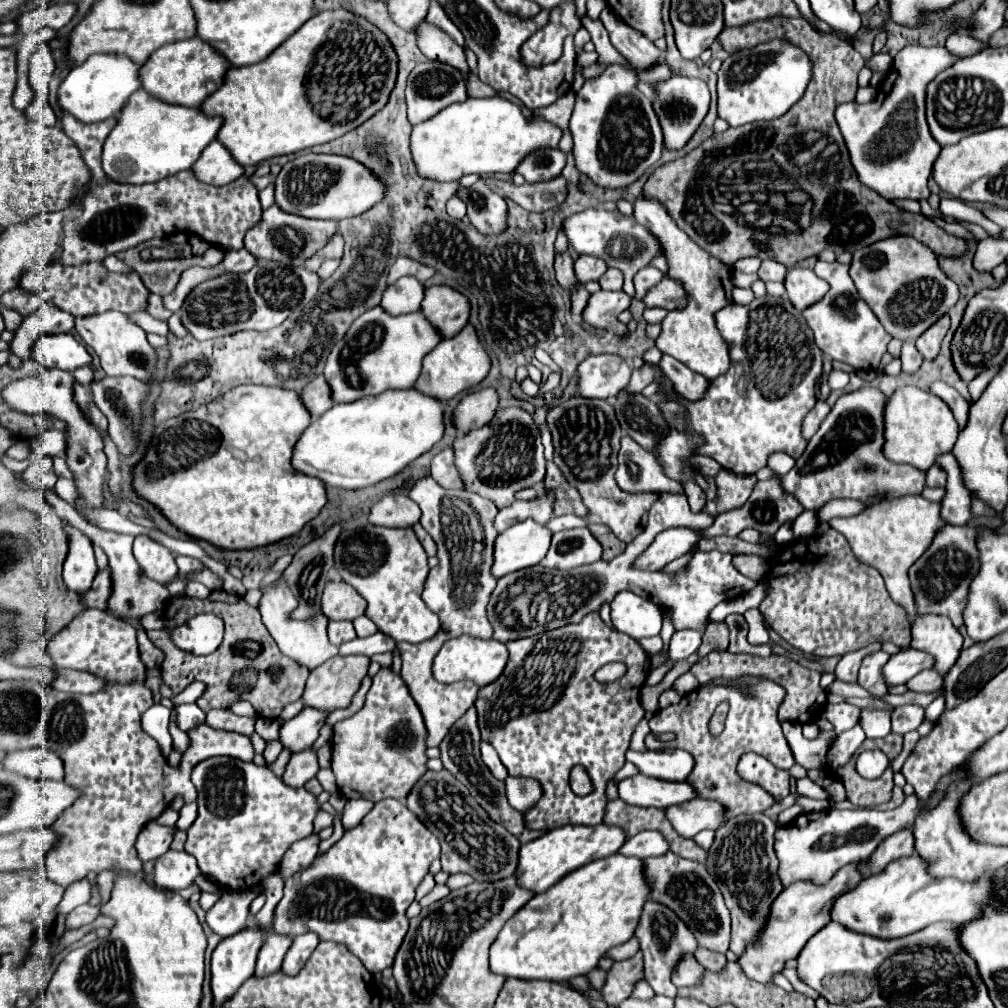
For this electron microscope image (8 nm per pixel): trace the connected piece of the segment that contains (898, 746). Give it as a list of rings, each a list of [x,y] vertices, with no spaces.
[[[890,732],[888,736],[884,738],[878,738],[878,740],[866,740],[858,752],[862,750],[868,750],[868,748],[878,748],[882,750],[884,754],[888,754],[888,758],[896,758],[902,750],[902,736],[896,736],[894,732]]]

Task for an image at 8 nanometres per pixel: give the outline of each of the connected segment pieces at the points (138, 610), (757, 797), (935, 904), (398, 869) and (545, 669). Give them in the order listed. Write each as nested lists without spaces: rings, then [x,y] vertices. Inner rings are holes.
[[[44,490],[44,496],[46,500],[50,502],[50,506],[54,508],[54,512],[60,516],[60,518],[66,518],[72,526],[80,528],[90,540],[92,544],[100,546],[106,556],[108,556],[108,566],[110,566],[110,572],[112,572],[112,596],[108,598],[108,604],[106,604],[106,610],[110,614],[114,614],[116,618],[120,620],[140,620],[144,618],[144,614],[150,614],[154,610],[158,610],[168,598],[170,598],[170,592],[166,586],[154,582],[154,580],[148,580],[144,574],[142,574],[142,568],[140,564],[136,564],[134,556],[132,556],[132,542],[134,542],[134,536],[124,536],[124,534],[118,534],[118,532],[106,532],[106,530],[100,530],[92,524],[88,524],[68,502],[64,502],[54,490]]]
[[[740,676],[738,682],[740,682],[740,688],[702,686],[682,696],[680,704],[658,710],[650,718],[650,732],[644,740],[647,750],[658,751],[666,748],[690,752],[694,758],[694,768],[688,776],[688,784],[696,784],[696,792],[700,792],[700,798],[716,800],[724,804],[724,808],[728,808],[728,818],[738,814],[764,812],[776,802],[776,798],[768,794],[762,786],[746,782],[736,774],[736,764],[740,754],[756,752],[783,770],[788,770],[796,764],[776,716],[786,696],[784,688],[772,680],[764,680],[762,676]],[[744,690],[748,690],[748,694]],[[722,700],[728,700],[730,704],[726,728],[720,736],[712,736],[708,730],[708,722],[712,718],[712,712]],[[664,732],[672,732],[676,738],[670,742],[662,742],[658,736]]]
[[[920,856],[900,858],[888,864],[878,876],[862,880],[856,888],[848,890],[832,904],[832,920],[852,928],[852,932],[876,936],[876,938],[900,938],[934,922],[968,922],[980,916],[982,908],[990,908],[992,884],[990,876],[978,884],[960,882],[956,878],[932,878],[926,872],[926,864]]]
[[[394,798],[378,802],[358,826],[344,832],[344,836],[316,860],[296,872],[286,880],[284,898],[274,908],[272,930],[284,936],[300,936],[306,932],[316,932],[322,942],[344,944],[352,954],[356,954],[362,964],[372,972],[380,972],[392,966],[396,950],[408,930],[406,908],[414,900],[414,890],[426,876],[432,860],[440,856],[438,838],[418,820],[414,812],[408,810],[404,802]]]
[[[598,612],[586,614],[580,624],[566,624],[564,628],[514,640],[506,646],[510,660],[504,668],[504,674],[478,692],[476,708],[482,740],[496,748],[502,764],[508,768],[508,774],[530,776],[542,782],[544,794],[540,802],[526,812],[528,828],[552,830],[566,824],[600,824],[606,808],[606,782],[624,766],[630,738],[636,730],[636,724],[644,718],[644,708],[640,706],[640,688],[644,686],[644,680],[650,672],[650,656],[634,638],[606,626]],[[614,660],[628,666],[626,676],[610,684],[596,682],[594,672],[606,662]],[[578,764],[590,772],[594,790],[588,796],[576,796],[568,782],[570,770]]]

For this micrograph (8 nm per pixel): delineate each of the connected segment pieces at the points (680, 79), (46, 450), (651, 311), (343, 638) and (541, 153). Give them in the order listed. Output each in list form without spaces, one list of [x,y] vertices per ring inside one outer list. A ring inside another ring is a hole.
[[[672,76],[664,82],[654,84],[654,98],[652,98],[654,112],[660,120],[662,132],[664,132],[664,148],[670,152],[682,150],[688,140],[694,136],[698,126],[702,124],[704,116],[708,114],[710,106],[710,90],[706,82],[698,78],[688,78],[688,76]]]
[[[44,430],[38,438],[32,440],[32,452],[36,456],[64,456],[64,432],[62,430]]]
[[[645,308],[643,312],[643,318],[648,324],[661,323],[666,317],[668,311],[663,308]]]
[[[328,622],[328,638],[336,646],[340,646],[348,640],[354,640],[356,632],[354,632],[352,622]]]
[[[538,148],[518,164],[516,172],[522,174],[526,182],[540,182],[558,176],[564,164],[566,164],[566,156],[560,148]]]

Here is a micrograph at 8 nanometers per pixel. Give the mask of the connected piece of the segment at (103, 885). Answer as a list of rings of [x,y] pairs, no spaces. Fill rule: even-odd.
[[[108,870],[108,872],[100,872],[96,876],[96,886],[98,886],[98,892],[100,892],[100,898],[102,902],[106,902],[110,898],[110,890],[112,890],[112,882],[114,882],[114,874]]]

